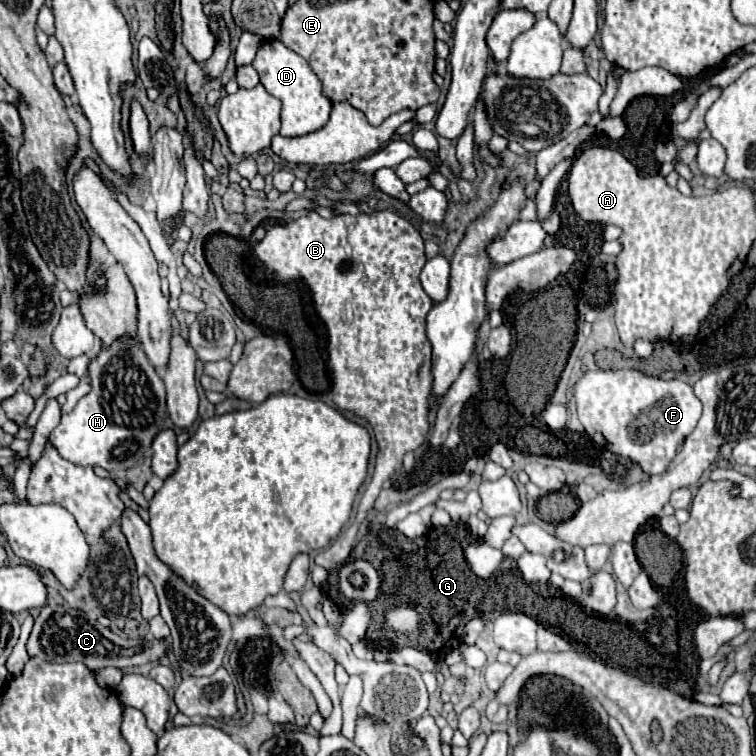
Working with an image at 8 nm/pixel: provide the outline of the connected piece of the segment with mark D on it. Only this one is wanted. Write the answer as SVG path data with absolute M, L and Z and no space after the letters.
M267 40L253 60L261 84L269 94L281 100L281 136L305 136L327 124L331 114L331 100L323 94L321 82L311 70L309 62L297 52L289 50L281 40Z

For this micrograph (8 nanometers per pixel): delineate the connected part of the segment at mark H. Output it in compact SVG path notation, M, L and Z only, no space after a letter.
M121 336L113 344L103 344L91 358L87 376L91 378L91 392L69 414L61 416L49 440L73 464L101 466L121 474L143 458L153 438L163 430L165 384L147 360L141 342L133 336Z

